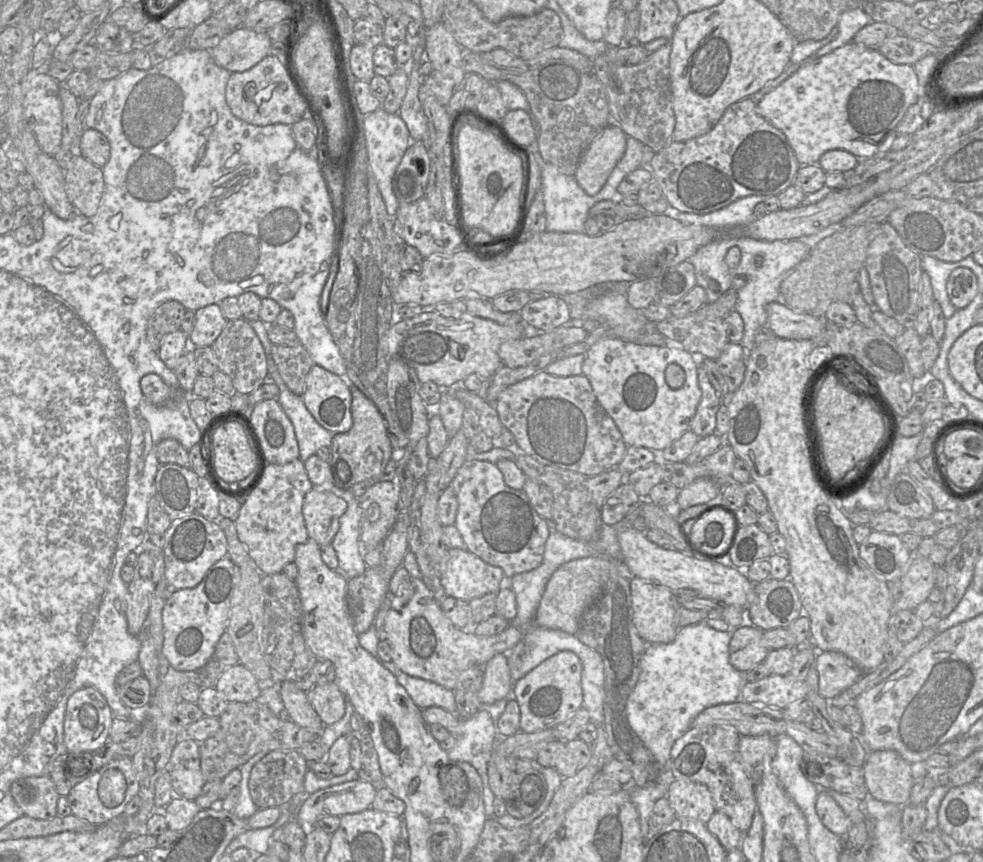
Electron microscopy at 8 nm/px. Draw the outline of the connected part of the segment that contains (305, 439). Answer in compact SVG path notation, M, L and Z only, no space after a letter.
M281 381L274 383L279 388L277 401L294 427L299 459L305 462L322 446L331 450L333 434L318 424L304 405L302 396L293 394Z

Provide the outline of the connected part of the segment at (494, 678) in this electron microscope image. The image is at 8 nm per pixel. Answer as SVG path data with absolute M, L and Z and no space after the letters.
M499 653L484 666L483 681L478 693L482 704L493 704L512 693L512 681L508 667L507 655Z

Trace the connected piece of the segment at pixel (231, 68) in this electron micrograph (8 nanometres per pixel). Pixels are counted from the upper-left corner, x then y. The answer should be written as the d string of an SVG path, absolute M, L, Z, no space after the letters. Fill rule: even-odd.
M240 26L226 34L210 55L216 65L230 73L244 72L269 55L271 44L266 32Z

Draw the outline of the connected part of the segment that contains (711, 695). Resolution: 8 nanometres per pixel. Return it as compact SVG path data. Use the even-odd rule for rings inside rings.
M701 621L697 624L688 625L685 627L682 627L678 630L676 638L671 642L667 644L648 644L645 654L642 657L641 660L641 672L638 678L638 681L630 693L627 703L626 703L626 711L627 711L627 717L628 722L633 729L633 731L637 734L637 736L641 739L641 741L644 743L644 745L648 748L648 750L653 754L654 759L656 761L656 777L653 782L650 784L644 786L644 787L637 787L631 784L630 786L623 786L624 788L628 789L630 799L634 806L637 809L638 815L639 815L639 823L640 823L640 829L642 837L645 840L645 843L650 837L654 834L651 834L649 832L649 818L651 815L651 812L653 810L653 807L657 800L659 800L662 797L667 796L668 788L671 784L671 782L674 780L672 771L671 771L671 759L670 759L670 753L671 748L675 741L679 739L681 736L685 734L685 732L690 729L692 721L694 718L701 713L706 708L716 706L718 704L726 704L726 703L733 703L740 699L740 690L744 682L747 682L745 680L745 673L742 673L738 670L736 670L729 662L729 643L732 637L732 630L729 631L718 631L706 624L705 621Z

